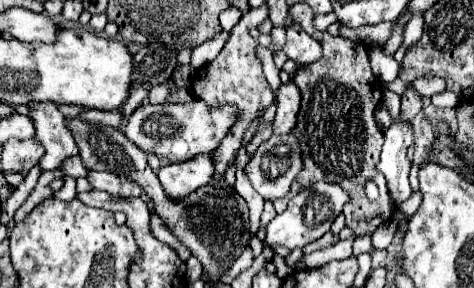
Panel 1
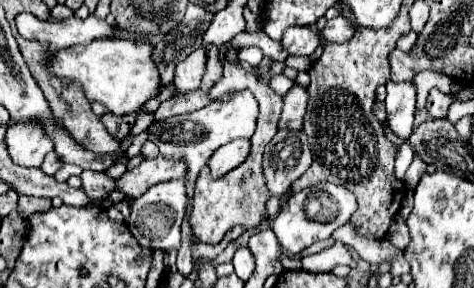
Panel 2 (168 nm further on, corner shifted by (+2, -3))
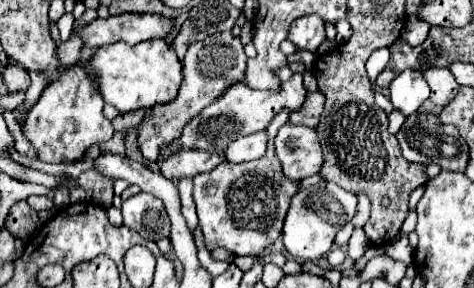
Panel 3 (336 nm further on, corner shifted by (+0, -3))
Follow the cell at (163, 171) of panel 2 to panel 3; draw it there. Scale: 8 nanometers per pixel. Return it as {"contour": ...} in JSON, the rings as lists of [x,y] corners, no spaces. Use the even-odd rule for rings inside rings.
{"contour":[[[180,151],[172,155],[170,159],[162,161],[160,173],[166,179],[182,179],[182,177],[194,177],[204,171],[212,171],[216,165],[224,161],[222,155],[208,155],[206,151]]]}

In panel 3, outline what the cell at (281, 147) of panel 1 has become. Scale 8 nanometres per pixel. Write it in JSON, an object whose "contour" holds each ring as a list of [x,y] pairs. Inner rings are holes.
{"contour":[[[286,123],[278,129],[274,147],[286,179],[300,181],[304,177],[316,175],[322,167],[324,159],[316,129]]]}

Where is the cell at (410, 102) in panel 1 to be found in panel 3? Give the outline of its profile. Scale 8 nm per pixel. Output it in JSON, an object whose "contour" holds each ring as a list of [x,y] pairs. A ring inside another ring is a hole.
{"contour":[[[428,69],[424,73],[424,79],[430,85],[430,103],[436,107],[444,107],[446,103],[450,103],[454,99],[454,95],[458,93],[458,83],[452,75],[450,69]]]}

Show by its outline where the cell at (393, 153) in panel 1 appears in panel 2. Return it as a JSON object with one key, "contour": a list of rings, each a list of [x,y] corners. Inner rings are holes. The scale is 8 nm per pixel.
{"contour":[[[414,81],[406,83],[386,83],[386,111],[388,123],[396,135],[402,139],[410,137],[412,121],[414,121],[414,107],[416,107],[416,87]]]}

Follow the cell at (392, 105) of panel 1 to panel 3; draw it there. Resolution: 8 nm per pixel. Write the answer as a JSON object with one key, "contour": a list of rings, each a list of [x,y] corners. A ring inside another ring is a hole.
{"contour":[[[382,47],[375,50],[366,62],[366,70],[370,78],[371,85],[374,87],[374,91],[378,91],[378,85],[376,85],[375,80],[387,66],[390,60],[390,55],[389,48]]]}

